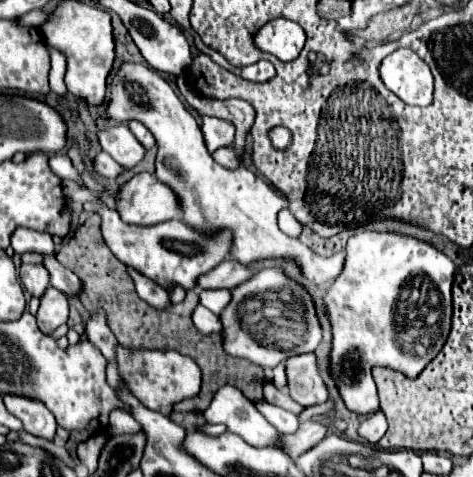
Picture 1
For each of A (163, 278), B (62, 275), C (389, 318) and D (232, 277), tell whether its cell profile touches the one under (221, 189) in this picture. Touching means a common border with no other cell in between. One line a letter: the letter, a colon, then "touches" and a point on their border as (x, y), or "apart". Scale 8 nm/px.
A: touches (210, 236)
B: apart
C: touches (336, 277)
D: touches (238, 262)

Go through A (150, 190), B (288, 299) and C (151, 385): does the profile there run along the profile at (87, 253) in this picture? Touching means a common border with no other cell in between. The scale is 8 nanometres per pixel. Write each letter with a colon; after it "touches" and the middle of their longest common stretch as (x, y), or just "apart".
A: apart
B: touches (239, 356)
C: touches (179, 353)

